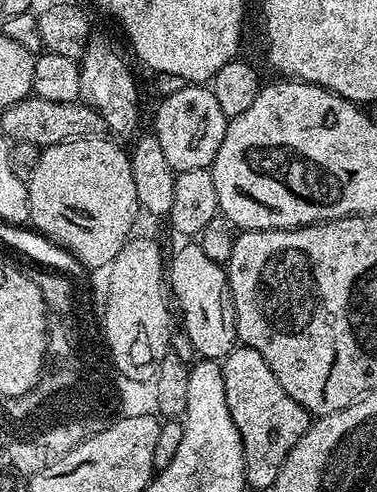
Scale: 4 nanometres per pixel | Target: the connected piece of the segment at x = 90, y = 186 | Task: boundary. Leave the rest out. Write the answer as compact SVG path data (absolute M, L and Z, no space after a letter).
M108 137L71 140L67 144L46 146L39 156L39 165L27 183L29 188L29 222L32 229L56 242L89 270L108 267L119 256L134 233L133 225L139 215L135 192L135 176L131 176L129 155Z

